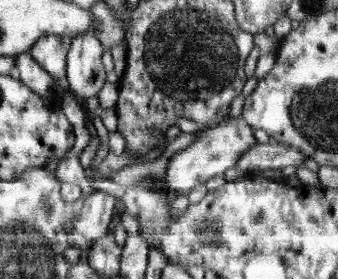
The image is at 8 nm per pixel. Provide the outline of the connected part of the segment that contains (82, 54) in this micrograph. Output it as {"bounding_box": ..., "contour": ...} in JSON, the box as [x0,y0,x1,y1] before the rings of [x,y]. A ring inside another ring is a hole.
{"bounding_box":[69,32,109,102],"contour":[[[85,32],[73,40],[73,48],[69,50],[69,84],[77,98],[87,102],[89,98],[97,98],[105,88],[105,72],[109,68],[103,66],[103,44],[97,34]]]}

